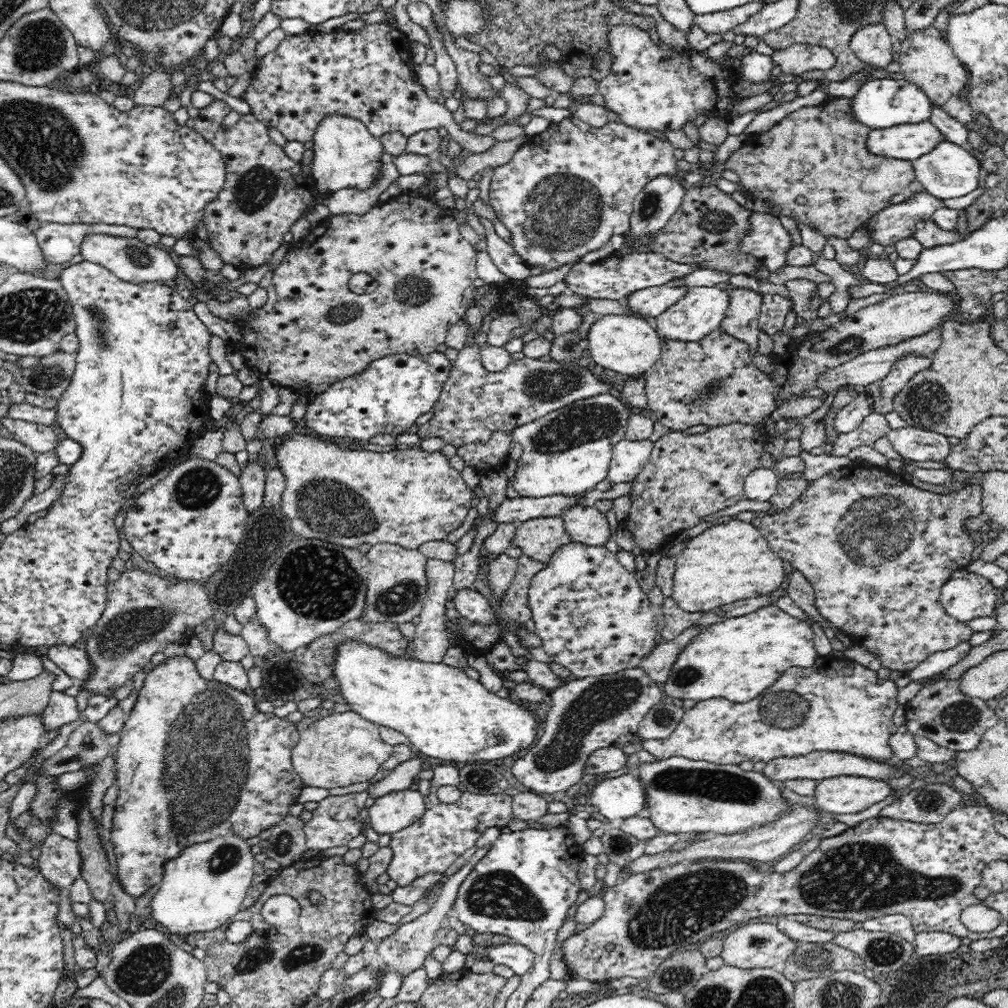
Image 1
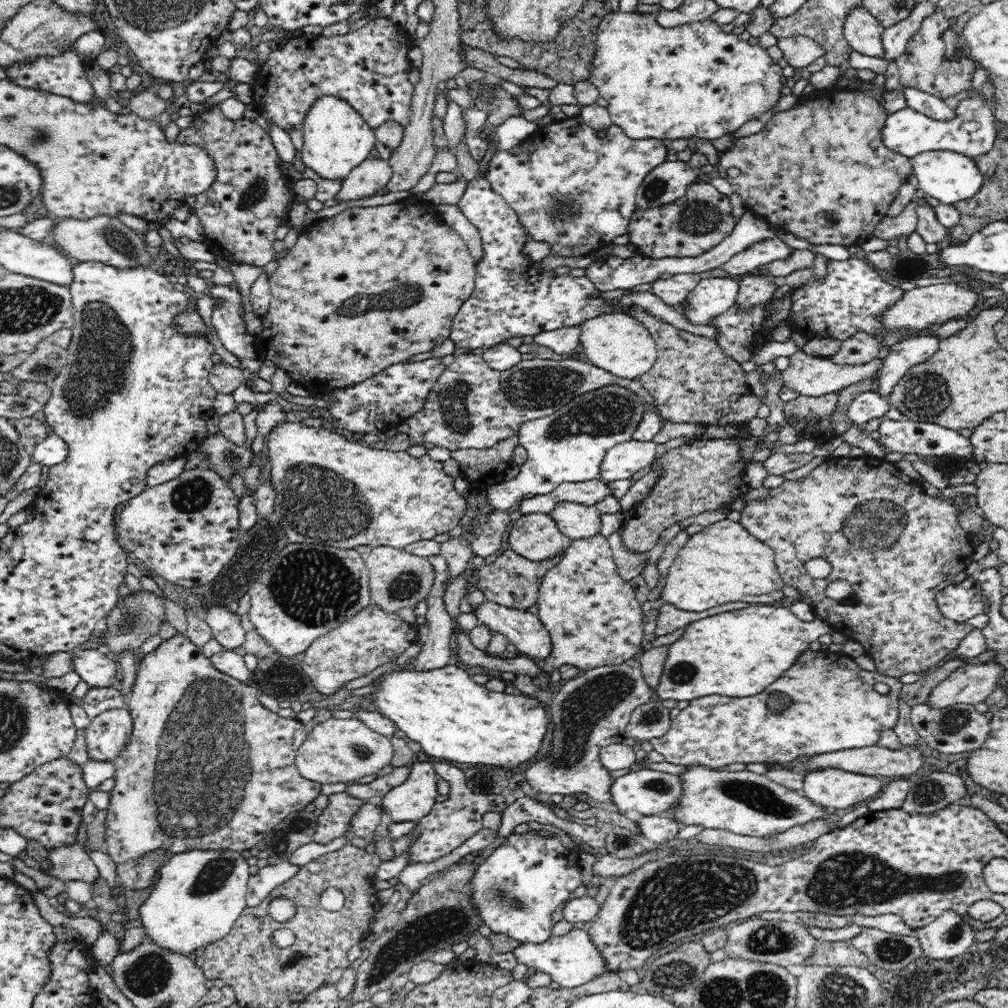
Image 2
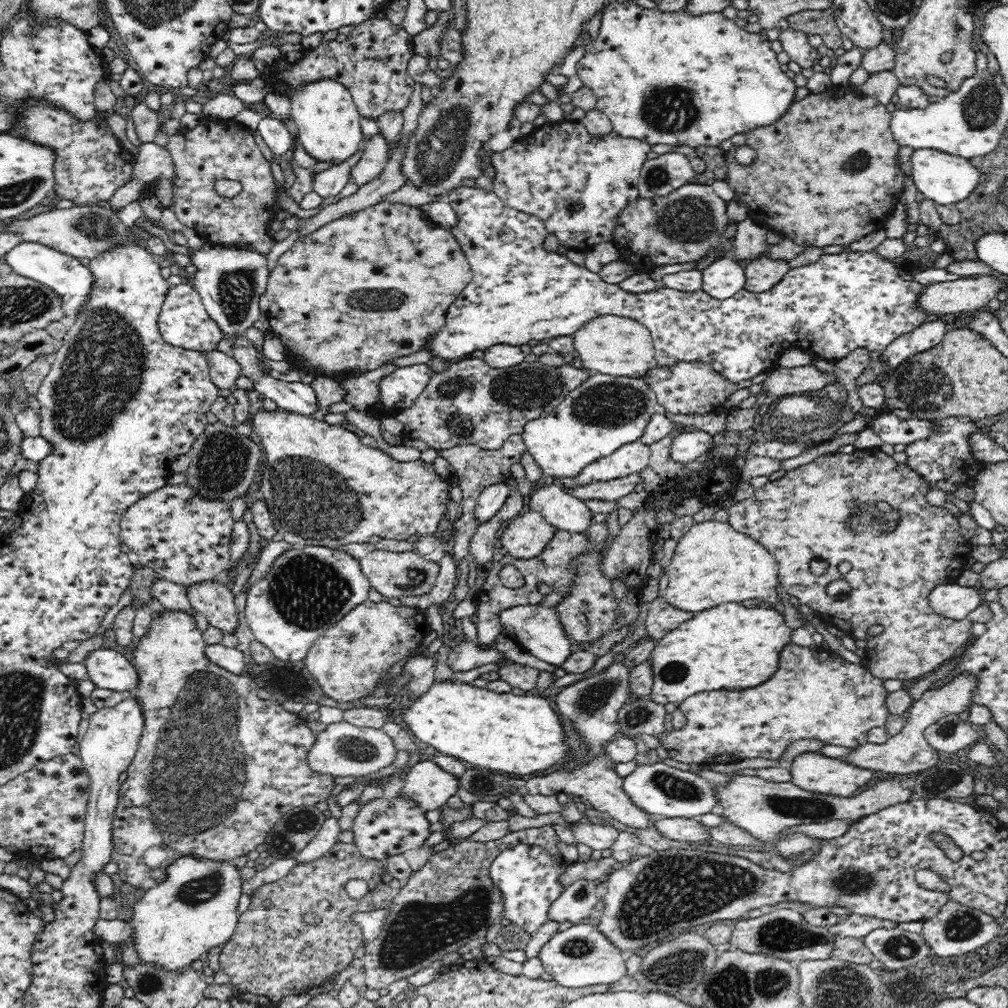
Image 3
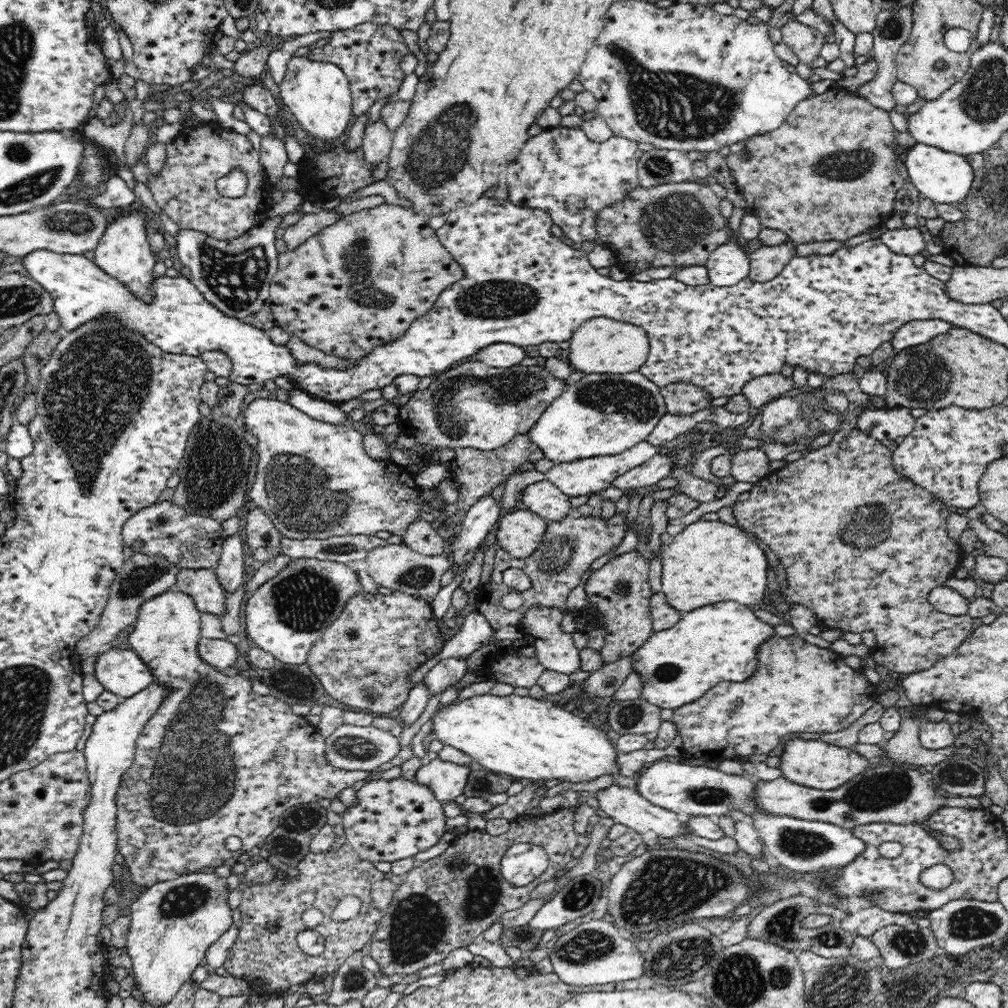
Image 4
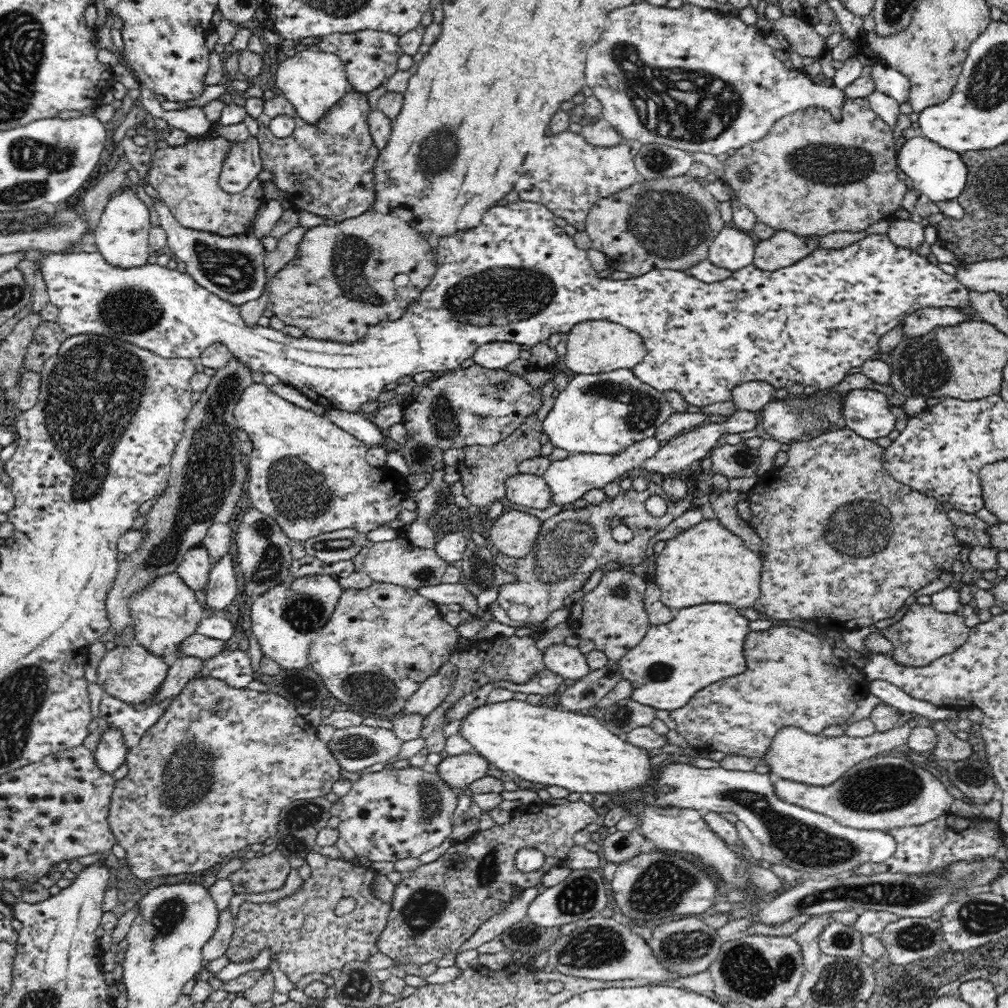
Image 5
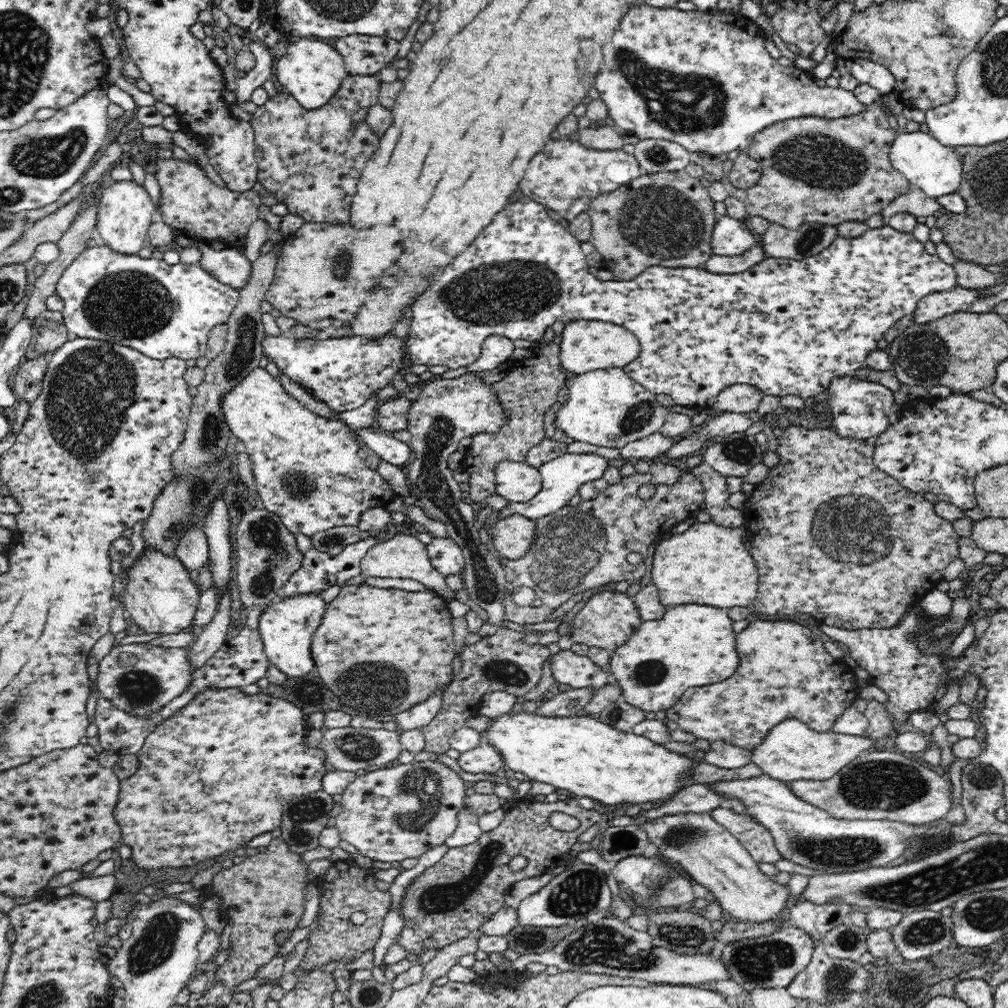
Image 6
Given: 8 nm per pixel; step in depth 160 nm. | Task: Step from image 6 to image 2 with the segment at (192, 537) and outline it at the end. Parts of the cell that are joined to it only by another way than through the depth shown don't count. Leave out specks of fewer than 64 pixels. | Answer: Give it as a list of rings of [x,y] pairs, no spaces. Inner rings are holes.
[[[210,608],[204,613],[204,620],[210,626],[212,639],[216,639],[223,650],[234,651],[243,646],[245,631],[237,614],[228,612],[228,608]]]

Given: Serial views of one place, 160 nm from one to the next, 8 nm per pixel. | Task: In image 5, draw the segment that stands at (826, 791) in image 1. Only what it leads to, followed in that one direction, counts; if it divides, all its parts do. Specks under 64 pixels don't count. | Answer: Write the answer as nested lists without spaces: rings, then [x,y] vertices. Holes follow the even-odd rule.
[[[908,719],[903,726],[894,727],[884,732],[876,731],[867,737],[851,737],[848,735],[826,737],[804,732],[804,730],[787,726],[780,729],[775,736],[765,762],[770,766],[774,778],[801,782],[810,786],[828,786],[836,782],[859,762],[885,755],[893,749],[906,746],[910,733],[918,726],[918,720]]]

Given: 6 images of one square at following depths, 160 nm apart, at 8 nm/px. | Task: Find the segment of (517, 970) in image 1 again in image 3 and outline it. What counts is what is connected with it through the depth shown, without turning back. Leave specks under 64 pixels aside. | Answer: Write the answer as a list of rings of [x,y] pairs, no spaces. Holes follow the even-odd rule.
[[[575,924],[564,931],[558,931],[542,946],[538,956],[544,971],[564,988],[583,988],[602,984],[612,985],[626,975],[626,960],[604,933],[590,924]]]

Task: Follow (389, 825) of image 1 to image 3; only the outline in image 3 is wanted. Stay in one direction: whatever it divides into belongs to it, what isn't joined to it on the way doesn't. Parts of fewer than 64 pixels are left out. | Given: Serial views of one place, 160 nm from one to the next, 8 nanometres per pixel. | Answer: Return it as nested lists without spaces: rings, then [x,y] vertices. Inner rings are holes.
[[[430,760],[418,761],[402,778],[404,785],[398,797],[414,801],[425,813],[443,807],[446,800],[456,794],[456,785],[459,783],[454,775]]]

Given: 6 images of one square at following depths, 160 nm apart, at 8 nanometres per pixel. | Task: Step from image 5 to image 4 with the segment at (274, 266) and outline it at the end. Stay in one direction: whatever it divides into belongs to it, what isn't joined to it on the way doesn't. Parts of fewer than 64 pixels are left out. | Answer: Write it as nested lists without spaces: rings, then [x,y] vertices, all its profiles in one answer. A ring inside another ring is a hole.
[[[323,209],[317,213],[303,213],[296,223],[289,224],[284,228],[283,239],[289,250],[294,250],[296,246],[304,244],[314,234],[320,230],[338,222],[344,214],[339,210]]]

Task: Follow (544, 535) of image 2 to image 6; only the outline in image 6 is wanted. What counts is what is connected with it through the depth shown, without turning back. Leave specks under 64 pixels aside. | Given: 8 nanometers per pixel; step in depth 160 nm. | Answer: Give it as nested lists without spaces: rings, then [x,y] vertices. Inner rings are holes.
[[[520,514],[499,519],[492,524],[490,534],[495,555],[512,560],[522,558],[529,552],[535,540],[536,521]]]

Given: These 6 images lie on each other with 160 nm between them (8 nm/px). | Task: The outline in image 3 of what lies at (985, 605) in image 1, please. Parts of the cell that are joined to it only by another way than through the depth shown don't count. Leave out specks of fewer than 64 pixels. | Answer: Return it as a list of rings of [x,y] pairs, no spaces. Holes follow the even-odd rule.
[[[957,582],[937,586],[929,594],[932,609],[947,619],[962,620],[981,606],[981,591]]]

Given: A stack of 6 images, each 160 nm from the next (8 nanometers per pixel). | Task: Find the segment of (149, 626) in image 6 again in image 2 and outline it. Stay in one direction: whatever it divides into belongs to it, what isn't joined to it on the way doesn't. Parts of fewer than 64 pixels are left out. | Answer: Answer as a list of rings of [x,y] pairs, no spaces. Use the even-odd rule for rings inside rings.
[[[181,633],[170,640],[162,641],[154,652],[139,657],[136,680],[131,688],[130,700],[126,702],[132,717],[132,734],[128,736],[126,747],[116,755],[115,785],[111,790],[111,801],[105,824],[105,851],[109,853],[116,865],[118,882],[125,889],[140,890],[157,883],[159,868],[166,864],[168,858],[189,850],[234,850],[242,852],[256,846],[260,840],[268,840],[270,832],[280,824],[290,813],[300,811],[307,804],[320,796],[320,783],[305,779],[300,775],[295,765],[295,756],[304,743],[306,732],[297,718],[283,718],[283,714],[274,713],[266,709],[258,701],[260,692],[250,683],[242,683],[212,666],[212,661],[202,654],[201,648],[190,643]],[[244,758],[250,758],[248,764]],[[248,766],[250,778],[244,780],[244,768]]]

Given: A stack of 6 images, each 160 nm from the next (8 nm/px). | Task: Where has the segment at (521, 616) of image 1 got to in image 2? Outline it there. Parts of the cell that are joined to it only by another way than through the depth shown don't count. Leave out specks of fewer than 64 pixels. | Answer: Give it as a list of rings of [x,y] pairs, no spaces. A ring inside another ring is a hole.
[[[508,549],[496,560],[488,565],[484,564],[478,569],[477,577],[474,579],[474,588],[484,593],[486,601],[514,610],[527,611],[537,602],[540,580],[548,570],[556,566],[557,562],[560,562],[560,558],[562,558],[562,554],[551,559],[534,562]]]

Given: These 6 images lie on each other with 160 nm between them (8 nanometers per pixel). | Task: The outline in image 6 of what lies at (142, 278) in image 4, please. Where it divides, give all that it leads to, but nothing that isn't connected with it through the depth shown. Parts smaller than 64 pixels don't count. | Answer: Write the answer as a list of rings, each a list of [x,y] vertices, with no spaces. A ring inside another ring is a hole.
[[[114,181],[98,196],[97,226],[101,241],[114,253],[138,255],[147,239],[148,227],[157,219],[157,213],[145,187],[134,181]]]

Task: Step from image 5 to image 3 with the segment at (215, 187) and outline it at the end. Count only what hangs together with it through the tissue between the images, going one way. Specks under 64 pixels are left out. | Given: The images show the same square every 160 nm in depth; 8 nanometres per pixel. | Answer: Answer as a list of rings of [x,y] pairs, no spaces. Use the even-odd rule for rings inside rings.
[[[202,114],[200,124],[196,128],[179,129],[176,134],[169,136],[166,147],[172,155],[177,172],[177,179],[171,183],[174,187],[174,206],[170,208],[175,212],[178,220],[182,224],[194,228],[202,239],[212,245],[248,249],[267,258],[275,244],[269,228],[279,213],[280,206],[276,195],[277,185],[271,173],[271,162],[264,159],[260,153],[260,148],[255,141],[255,132],[250,131],[234,119],[218,121]],[[220,179],[240,182],[240,192],[232,198],[220,196],[215,189],[216,181]]]

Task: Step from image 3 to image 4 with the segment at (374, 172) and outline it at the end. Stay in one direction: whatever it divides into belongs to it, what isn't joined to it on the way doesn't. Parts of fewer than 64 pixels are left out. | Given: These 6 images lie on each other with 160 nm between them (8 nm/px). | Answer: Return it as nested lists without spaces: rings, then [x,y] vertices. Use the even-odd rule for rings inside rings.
[[[374,122],[366,127],[361,149],[364,151],[364,158],[370,161],[375,167],[380,162],[387,160],[394,134],[386,127],[384,122]]]

